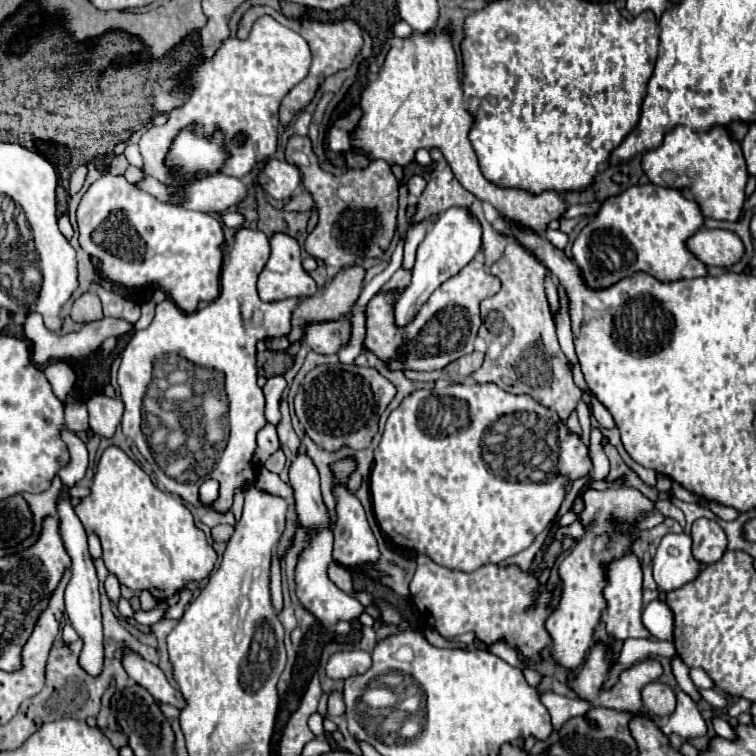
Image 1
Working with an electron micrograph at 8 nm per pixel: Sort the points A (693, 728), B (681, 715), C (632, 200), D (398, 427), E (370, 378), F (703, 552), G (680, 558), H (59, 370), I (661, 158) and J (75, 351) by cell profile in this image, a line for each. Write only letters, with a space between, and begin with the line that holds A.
A B
C
D
E
F
G
H
I
J

